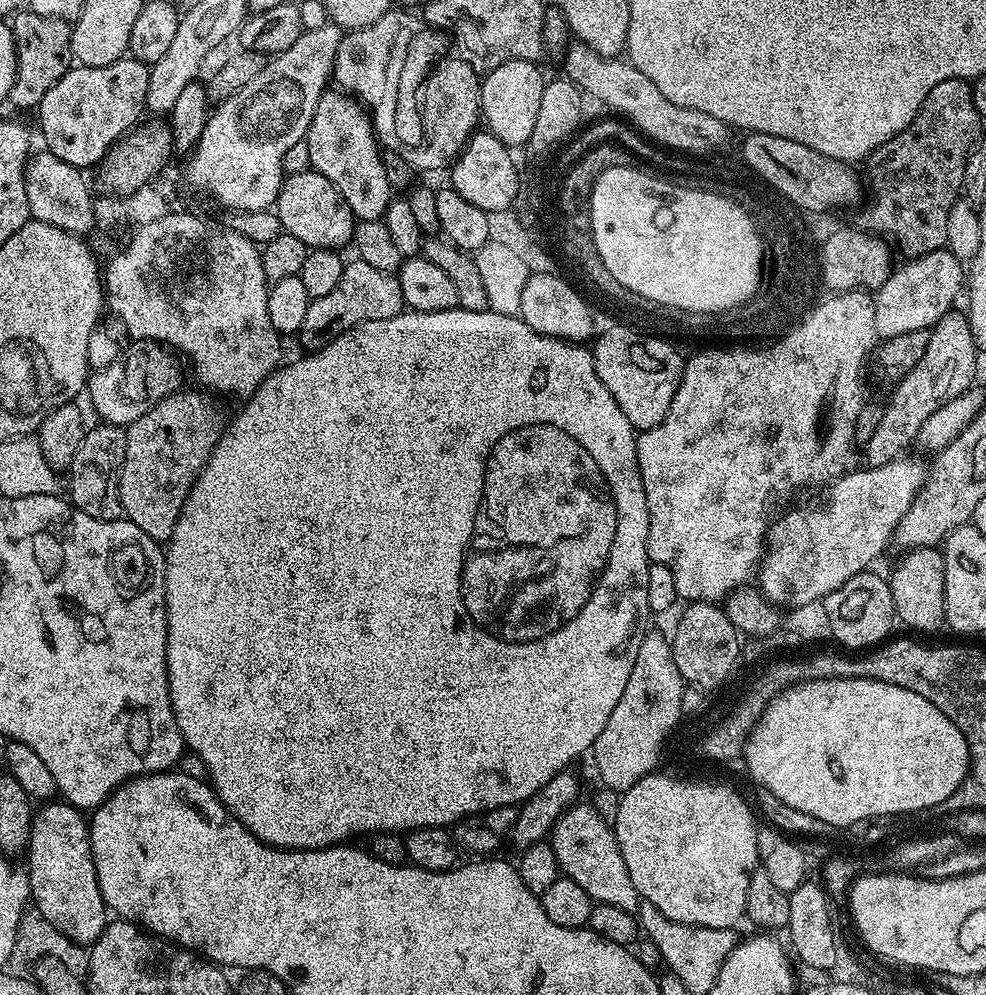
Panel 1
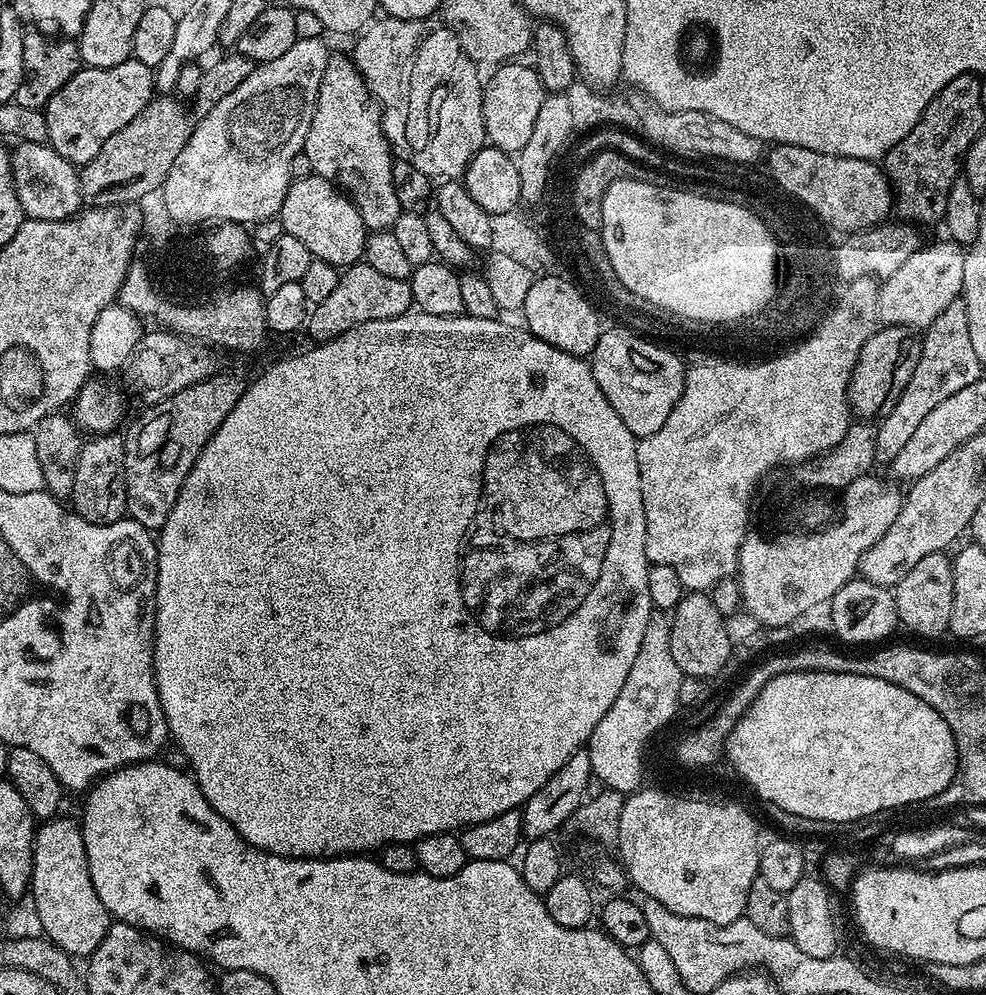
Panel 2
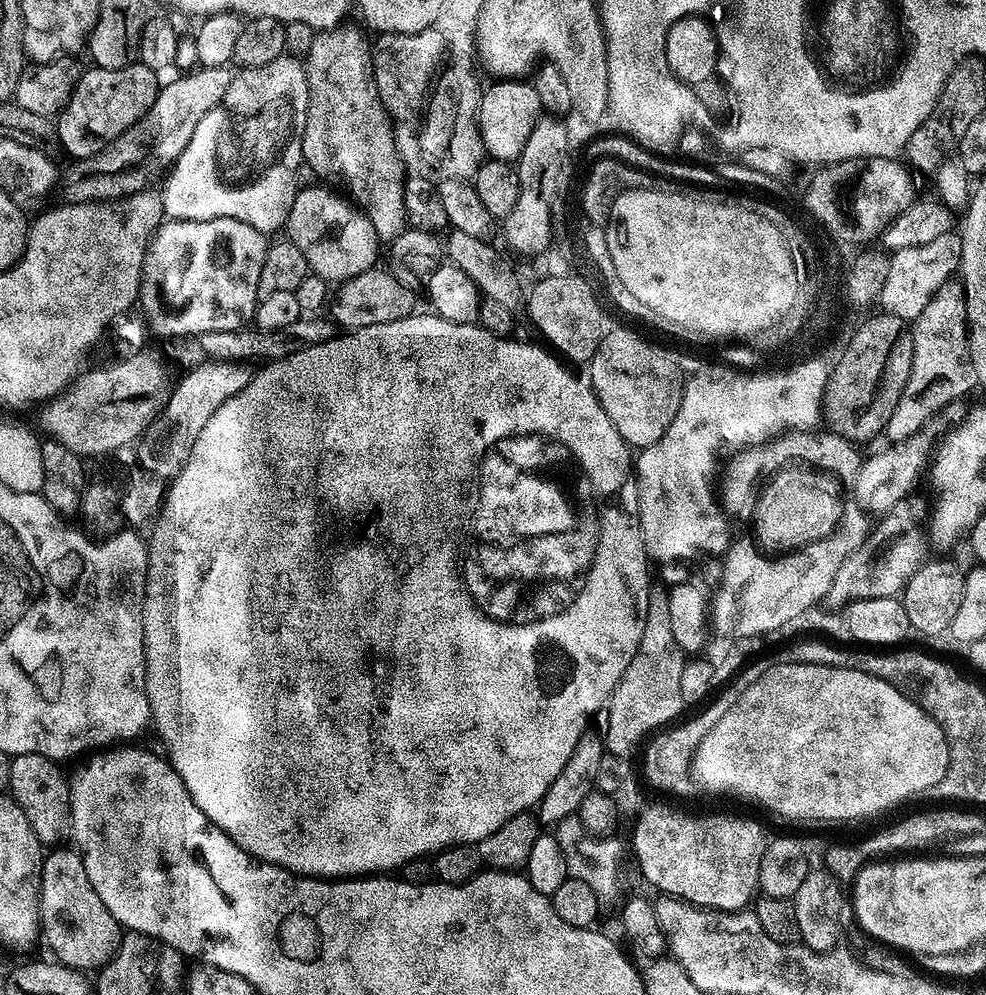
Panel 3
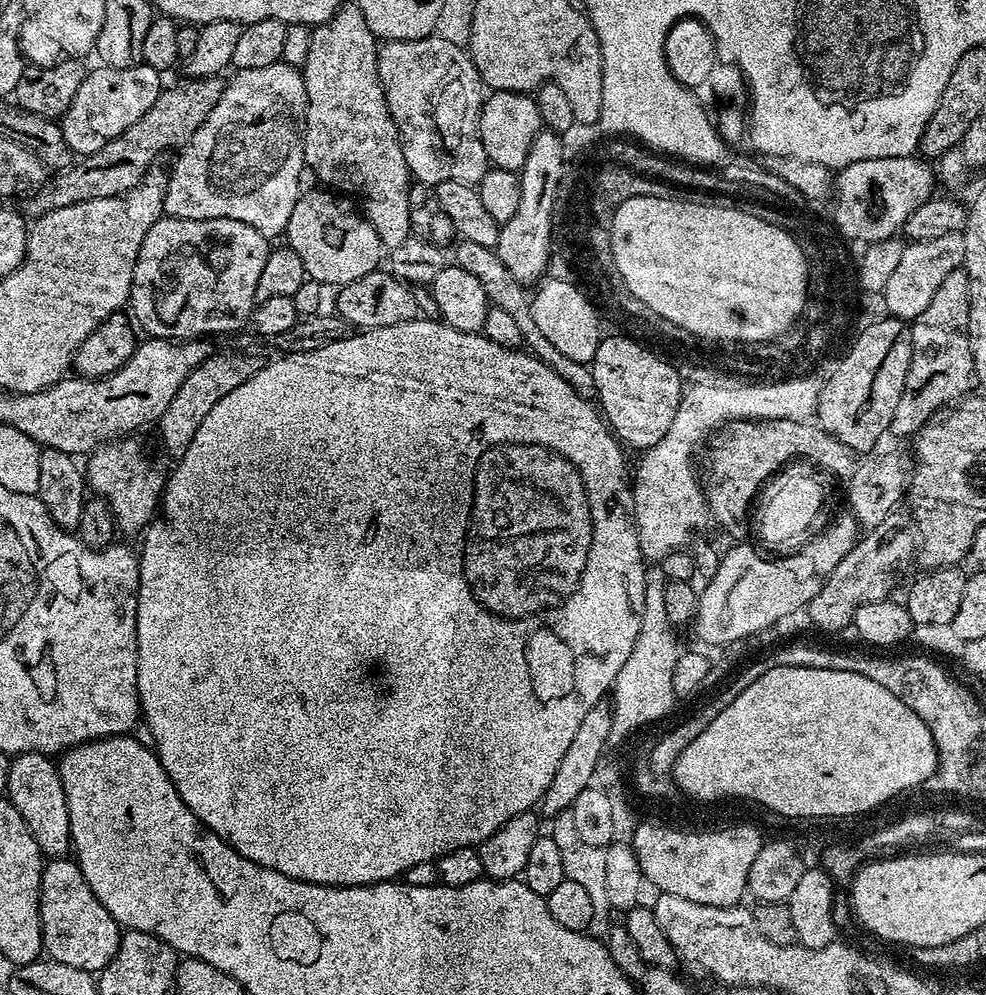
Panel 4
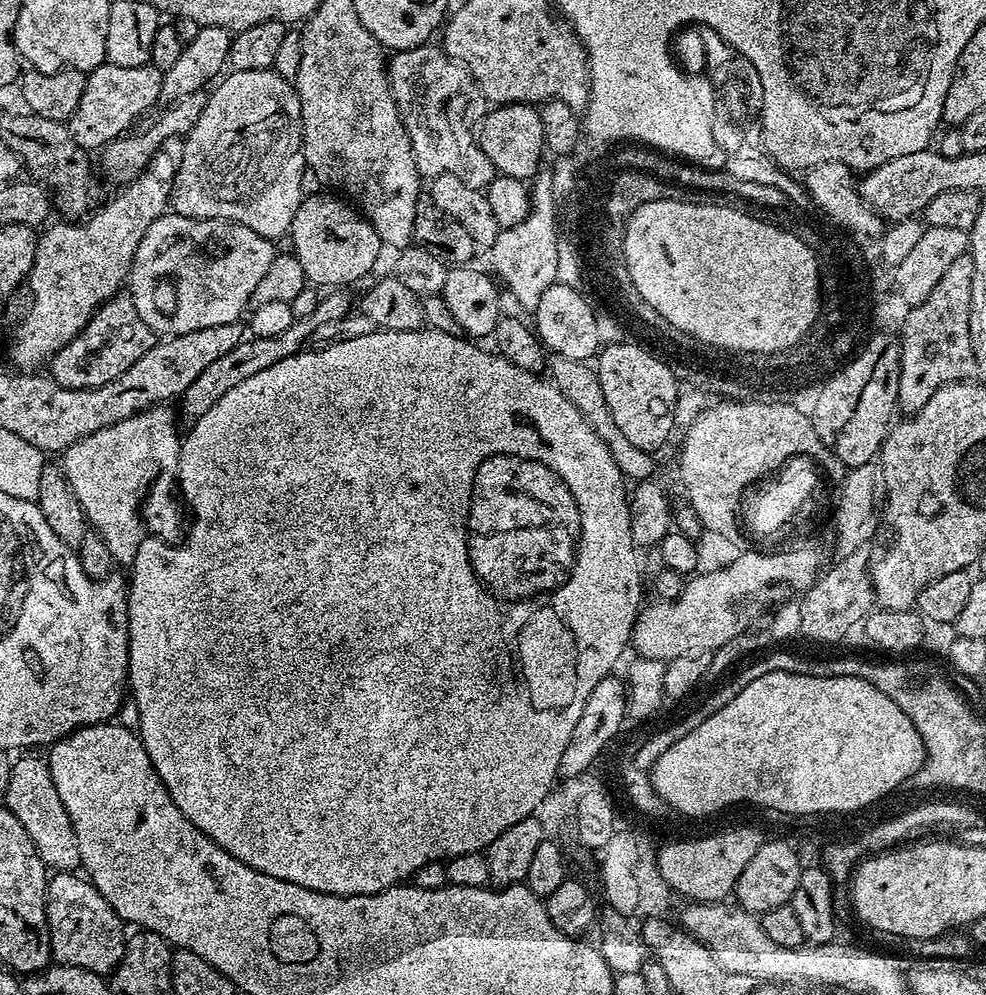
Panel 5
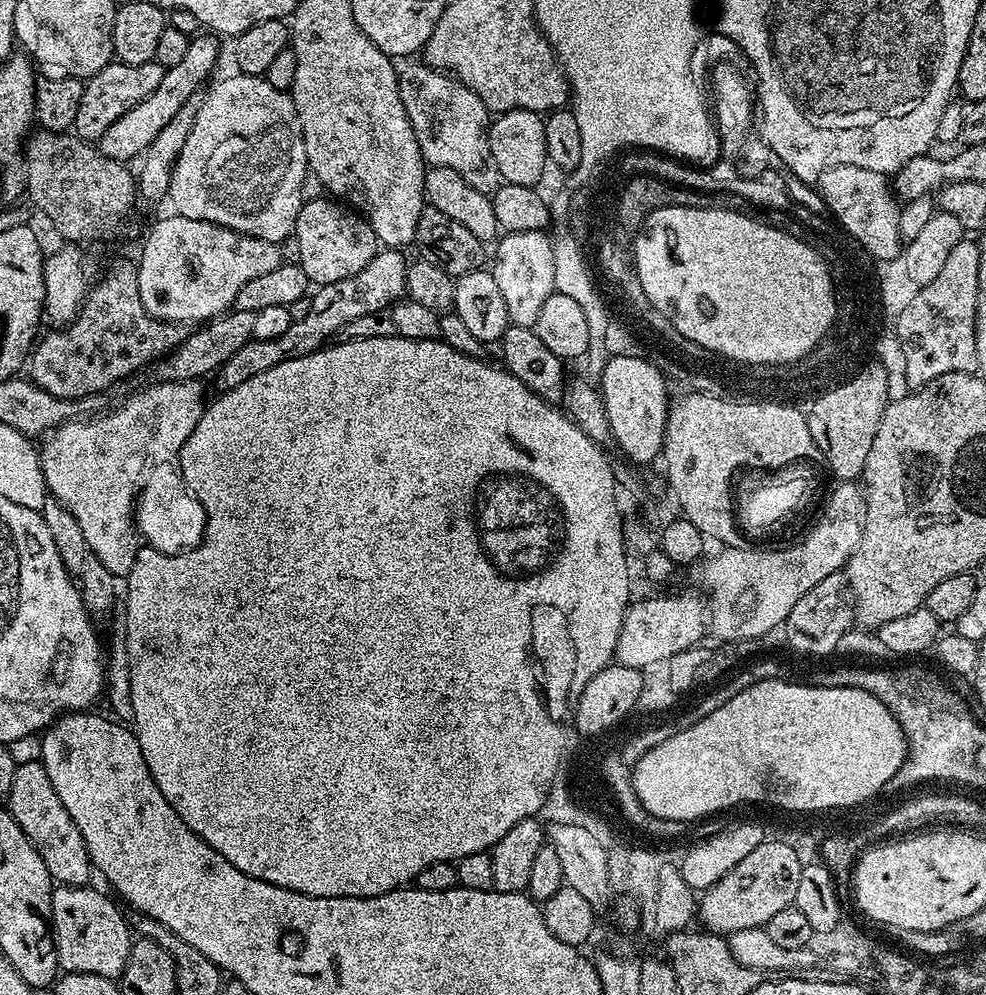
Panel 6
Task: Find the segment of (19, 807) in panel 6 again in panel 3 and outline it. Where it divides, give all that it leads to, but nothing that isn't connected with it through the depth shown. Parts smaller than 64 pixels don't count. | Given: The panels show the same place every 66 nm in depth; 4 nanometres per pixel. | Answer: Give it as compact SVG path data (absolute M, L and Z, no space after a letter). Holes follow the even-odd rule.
M24 750L12 756L8 792L18 802L18 806L22 806L30 822L30 830L34 830L34 834L44 846L52 846L63 841L60 839L66 836L70 828L72 790L69 777L64 777L64 772L60 768L63 767L57 761L31 750Z

